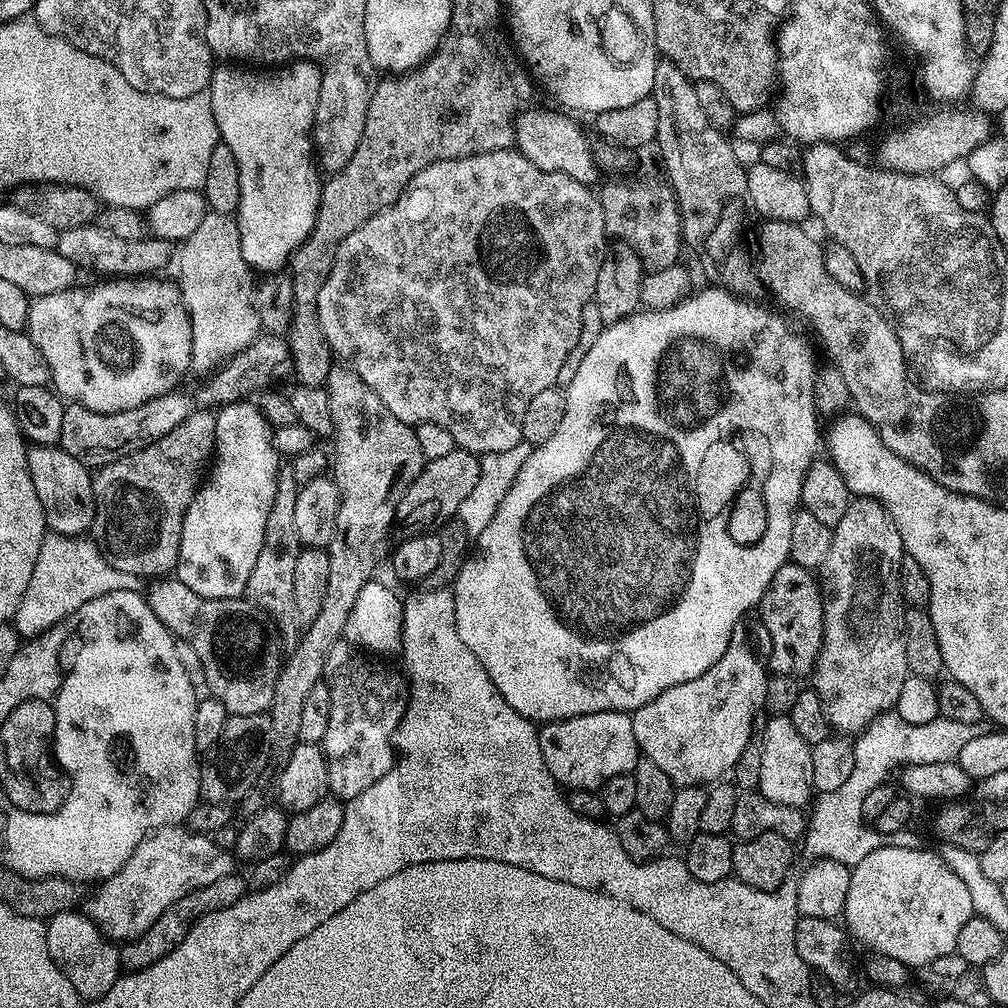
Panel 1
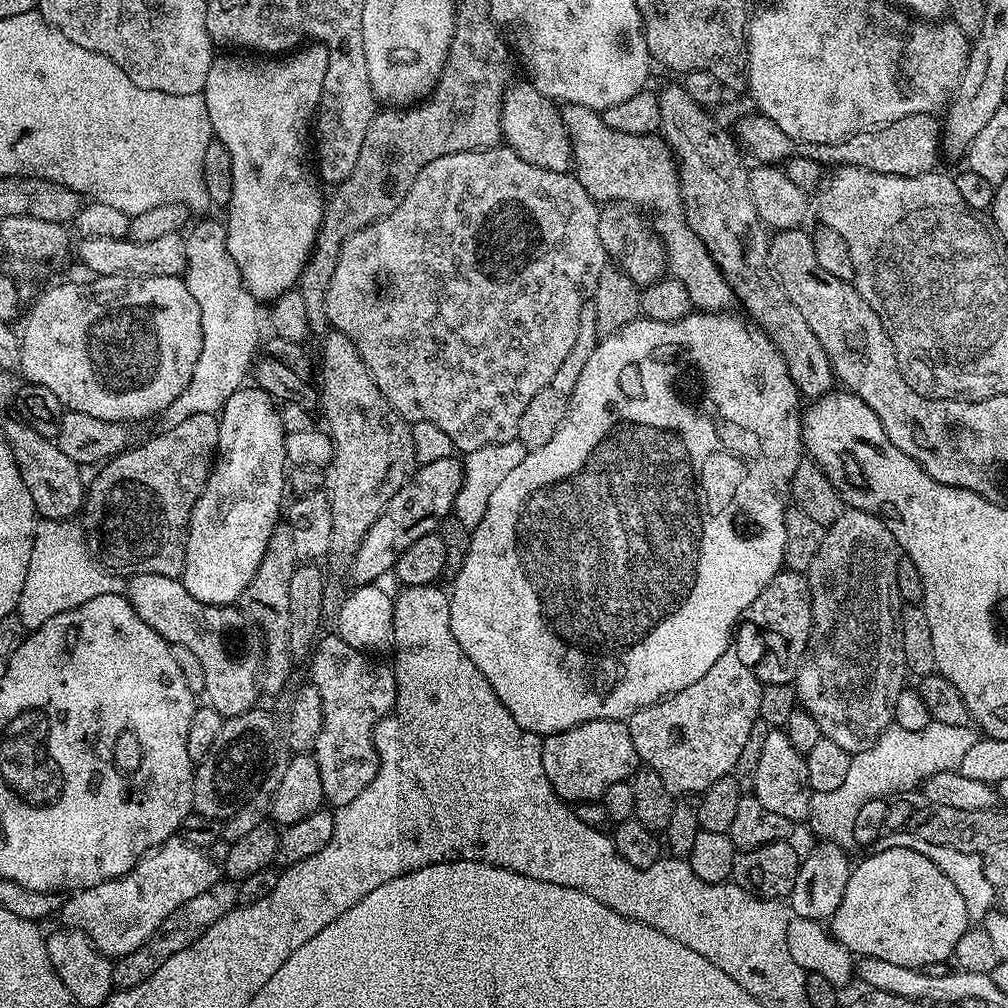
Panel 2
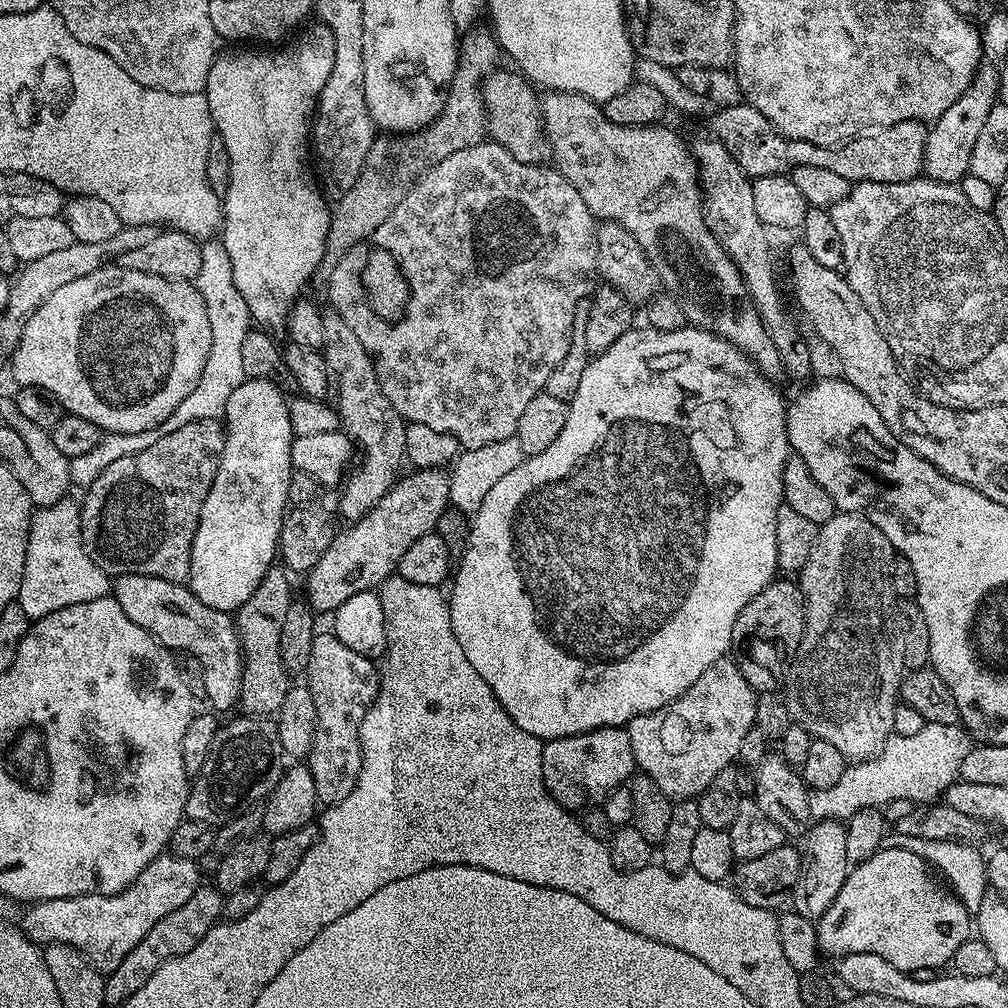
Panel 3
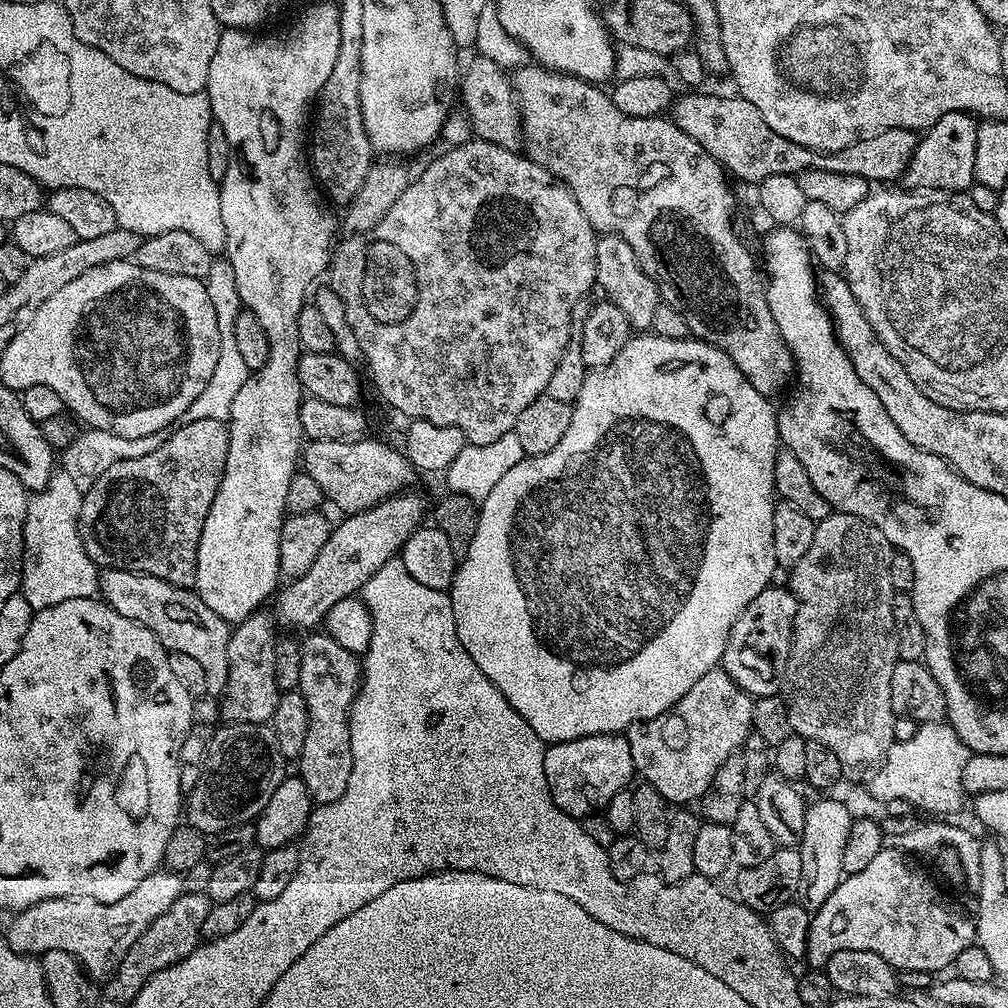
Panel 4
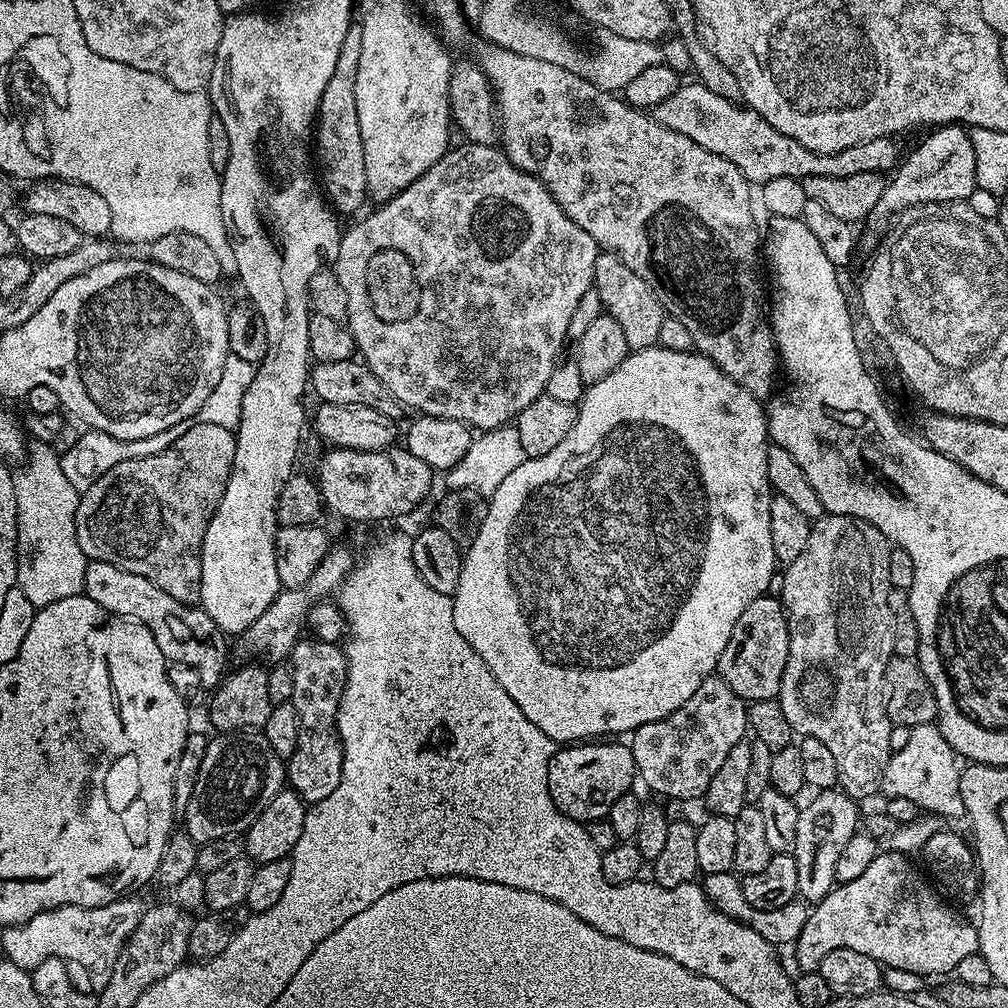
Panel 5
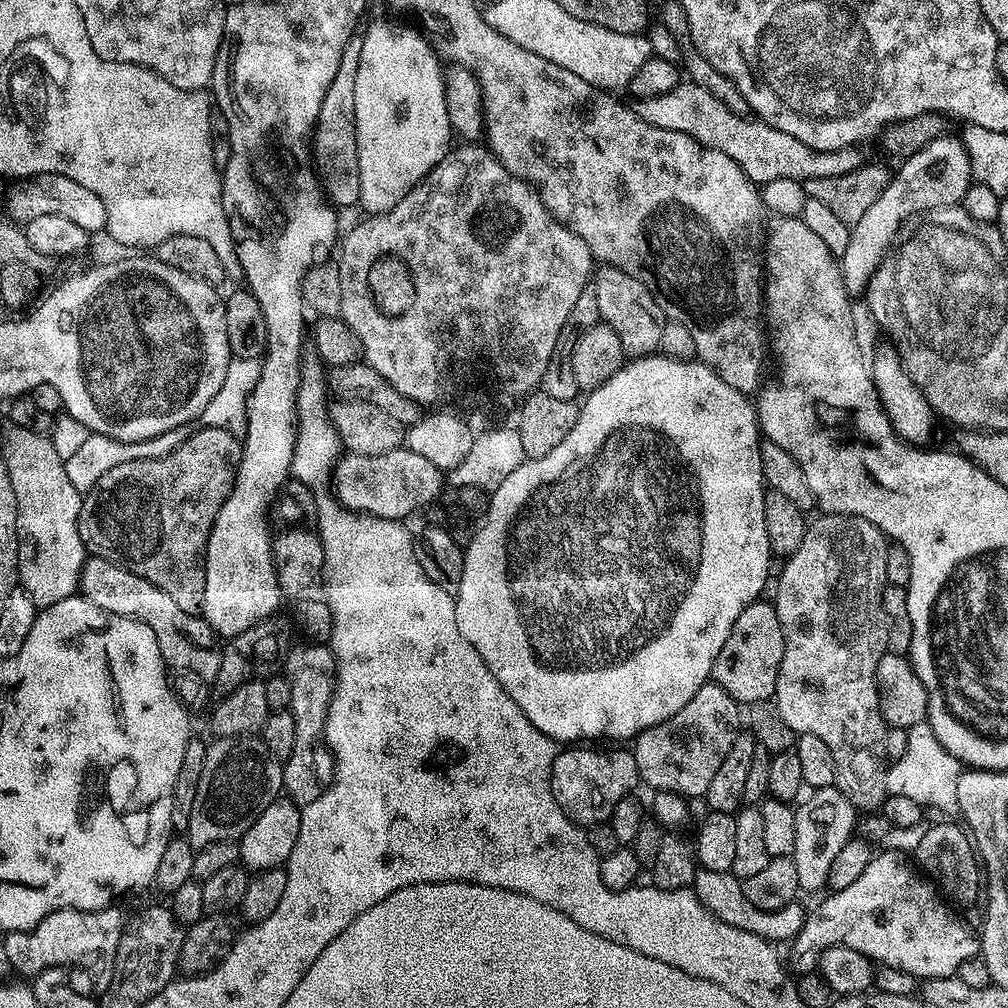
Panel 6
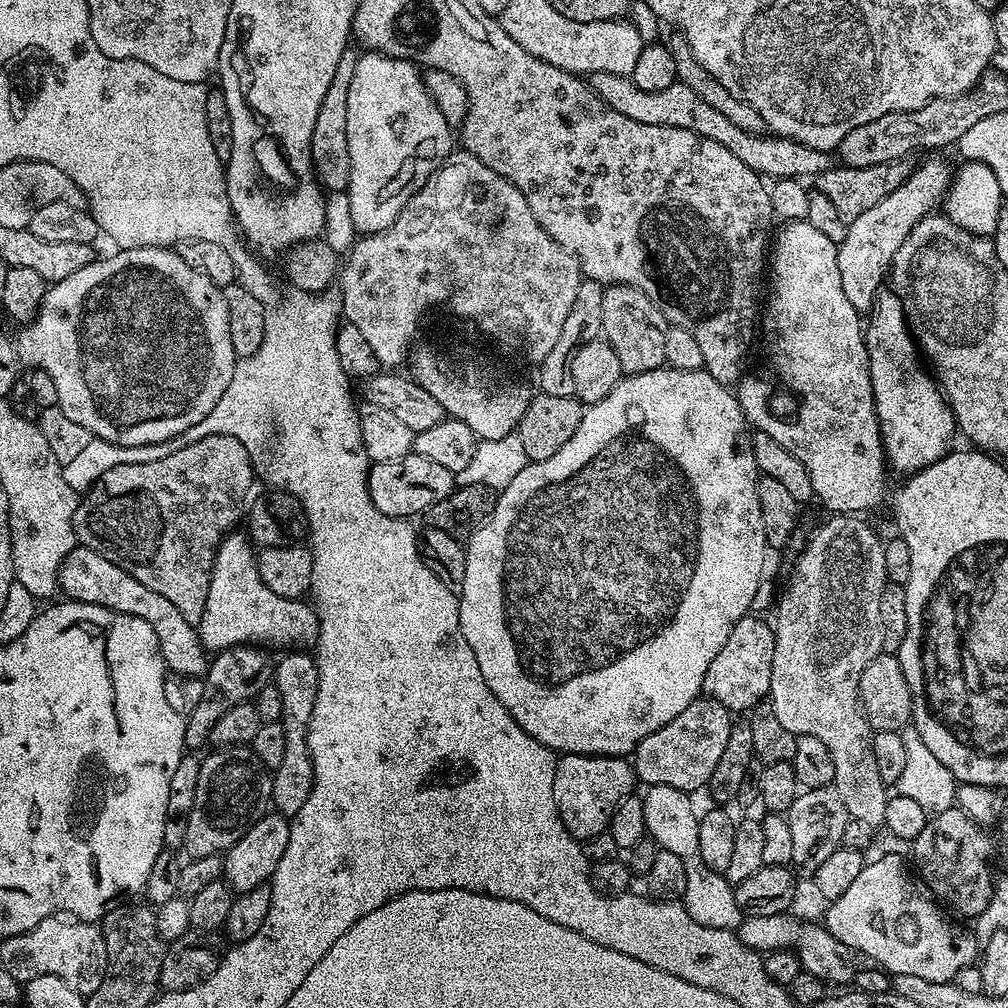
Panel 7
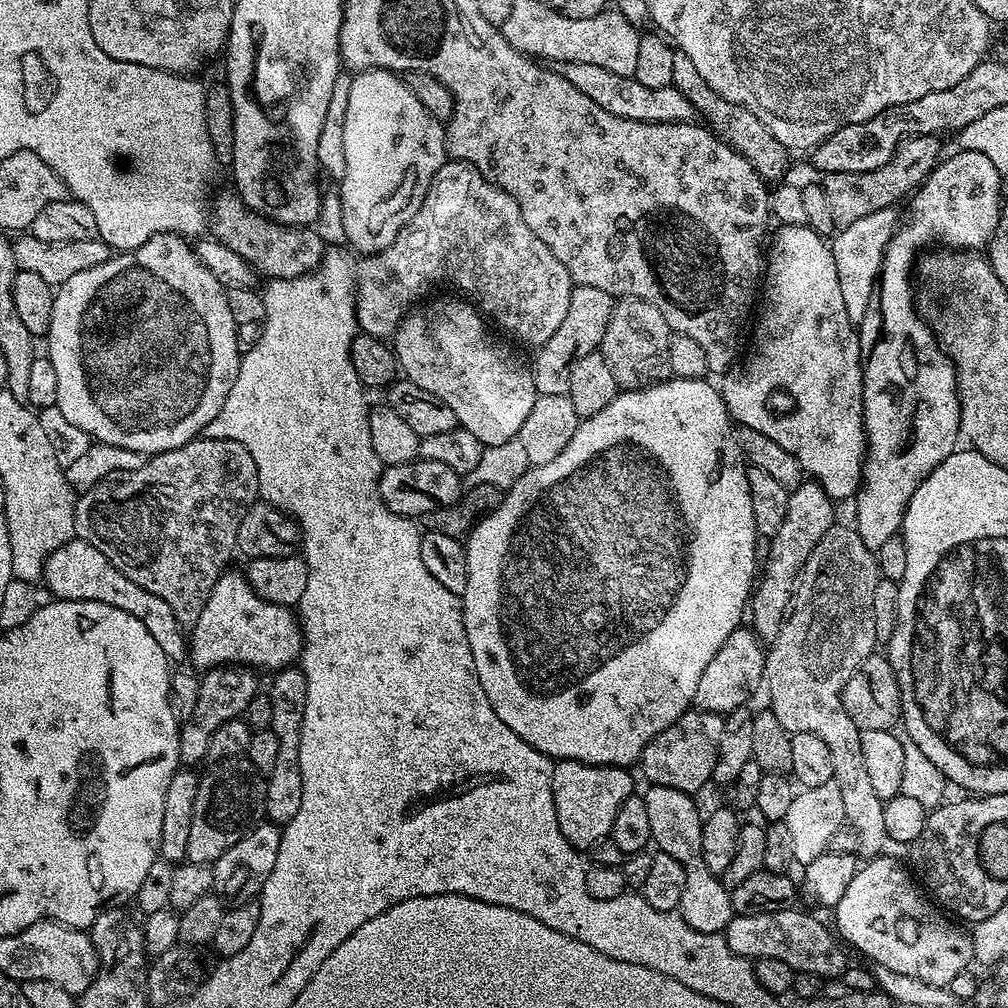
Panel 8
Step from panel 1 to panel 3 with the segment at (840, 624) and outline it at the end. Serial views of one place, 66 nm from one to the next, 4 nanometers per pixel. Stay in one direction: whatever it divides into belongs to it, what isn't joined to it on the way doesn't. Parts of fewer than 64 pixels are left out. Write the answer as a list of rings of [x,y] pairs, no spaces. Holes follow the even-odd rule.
[[[837,511],[836,515],[819,525],[814,550],[810,550],[810,558],[806,558],[806,566],[802,566],[802,570],[798,573],[798,583],[804,595],[804,629],[788,665],[782,685],[782,695],[788,707],[789,717],[795,723],[801,724],[815,739],[830,742],[830,746],[838,746],[838,750],[842,750],[845,760],[849,762],[873,760],[882,750],[882,746],[886,746],[889,736],[893,735],[894,710],[898,707],[900,681],[906,675],[902,646],[898,638],[898,630],[894,626],[894,606],[897,597],[892,595],[890,586],[890,562],[893,555],[894,549],[891,542],[886,538],[886,534],[882,534],[882,530],[878,530],[878,526],[874,526],[874,522],[853,512]]]

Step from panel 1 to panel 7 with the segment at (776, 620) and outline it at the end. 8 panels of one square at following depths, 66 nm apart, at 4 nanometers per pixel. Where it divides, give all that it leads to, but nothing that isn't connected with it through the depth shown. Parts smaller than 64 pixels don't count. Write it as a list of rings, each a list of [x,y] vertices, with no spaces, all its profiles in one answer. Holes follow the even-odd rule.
[[[755,614],[742,617],[730,630],[730,638],[726,638],[726,646],[718,650],[714,662],[706,670],[706,678],[702,689],[709,700],[716,700],[726,706],[733,714],[747,713],[768,696],[770,690],[770,670],[774,666],[774,646],[776,633],[773,625],[759,620]]]

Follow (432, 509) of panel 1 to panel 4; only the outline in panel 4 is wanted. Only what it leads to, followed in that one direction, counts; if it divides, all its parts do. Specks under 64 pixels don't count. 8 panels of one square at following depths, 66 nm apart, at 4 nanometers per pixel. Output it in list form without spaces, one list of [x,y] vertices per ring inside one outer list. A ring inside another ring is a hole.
[[[405,490],[399,496],[392,496],[388,500],[384,500],[378,506],[374,506],[370,510],[362,512],[354,512],[343,517],[341,524],[337,523],[333,527],[330,538],[326,538],[326,546],[322,546],[318,558],[314,558],[314,566],[310,566],[310,570],[306,570],[306,574],[302,574],[296,580],[288,580],[287,583],[279,589],[278,597],[280,601],[276,604],[276,612],[274,611],[274,619],[281,629],[284,628],[308,628],[304,630],[312,630],[312,628],[321,623],[325,614],[330,610],[330,606],[334,606],[338,602],[342,602],[342,598],[347,596],[356,596],[363,589],[364,584],[372,575],[377,572],[387,560],[393,559],[404,547],[406,538],[410,538],[410,534],[414,534],[416,529],[425,523],[424,520],[424,500],[418,493],[413,490]]]

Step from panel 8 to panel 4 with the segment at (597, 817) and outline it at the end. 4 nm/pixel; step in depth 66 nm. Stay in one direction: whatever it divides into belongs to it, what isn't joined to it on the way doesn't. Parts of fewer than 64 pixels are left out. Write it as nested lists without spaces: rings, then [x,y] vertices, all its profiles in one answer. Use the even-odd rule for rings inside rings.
[[[624,734],[583,736],[577,740],[548,744],[544,749],[544,773],[552,802],[568,816],[583,818],[603,813],[614,794],[627,789],[633,783],[635,772],[636,767],[630,758],[630,742]]]

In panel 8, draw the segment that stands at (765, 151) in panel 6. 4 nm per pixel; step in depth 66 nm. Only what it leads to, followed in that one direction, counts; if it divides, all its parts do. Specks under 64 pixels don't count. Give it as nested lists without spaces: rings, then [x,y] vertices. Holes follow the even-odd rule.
[[[551,61],[552,71],[558,73],[566,82],[573,84],[590,102],[598,102],[602,110],[610,110],[610,114],[618,114],[618,118],[658,122],[660,124],[687,124],[697,119],[698,113],[694,105],[674,87],[651,88],[642,86],[635,76],[614,74],[614,70],[606,70],[602,66],[594,66],[591,62]]]

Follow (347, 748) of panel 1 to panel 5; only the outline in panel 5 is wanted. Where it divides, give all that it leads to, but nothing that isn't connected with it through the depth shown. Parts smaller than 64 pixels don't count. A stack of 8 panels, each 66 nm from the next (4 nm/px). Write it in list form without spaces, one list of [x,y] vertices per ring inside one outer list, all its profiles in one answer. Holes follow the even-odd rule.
[[[301,638],[292,647],[290,667],[294,678],[290,703],[298,714],[298,746],[286,761],[286,784],[311,806],[322,802],[322,798],[330,798],[342,778],[344,751],[336,735],[336,715],[346,686],[348,663],[339,643]]]

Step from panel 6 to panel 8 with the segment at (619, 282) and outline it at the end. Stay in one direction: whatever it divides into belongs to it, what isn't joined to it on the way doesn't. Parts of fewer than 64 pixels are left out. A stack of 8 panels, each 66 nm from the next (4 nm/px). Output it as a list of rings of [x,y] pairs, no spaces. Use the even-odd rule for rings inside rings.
[[[620,298],[615,301],[598,351],[610,362],[617,386],[624,390],[646,388],[672,376],[670,342],[673,335],[671,326],[666,318],[662,318],[662,310],[658,310],[658,306],[650,306],[650,302],[645,300]]]

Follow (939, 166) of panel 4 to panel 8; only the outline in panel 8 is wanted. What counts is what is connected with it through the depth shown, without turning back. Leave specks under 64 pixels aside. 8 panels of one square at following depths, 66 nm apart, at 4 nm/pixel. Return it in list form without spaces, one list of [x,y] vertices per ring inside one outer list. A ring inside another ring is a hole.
[[[890,207],[874,214],[866,214],[866,218],[858,218],[858,222],[843,225],[831,237],[834,266],[838,266],[838,287],[842,290],[842,298],[846,302],[846,314],[850,314],[853,324],[857,326],[862,322],[862,318],[866,318],[870,298],[876,292],[876,281],[880,278],[884,251],[898,227],[896,211],[895,207]]]

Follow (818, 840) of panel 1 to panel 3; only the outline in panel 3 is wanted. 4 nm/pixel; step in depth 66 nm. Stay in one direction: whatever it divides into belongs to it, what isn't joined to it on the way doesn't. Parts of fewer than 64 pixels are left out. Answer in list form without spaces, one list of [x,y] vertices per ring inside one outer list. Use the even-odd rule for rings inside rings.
[[[924,723],[918,734],[905,736],[891,735],[882,746],[882,750],[873,760],[861,760],[855,766],[850,766],[842,774],[842,779],[834,782],[826,790],[812,790],[808,793],[809,814],[813,821],[819,822],[825,818],[847,822],[856,811],[862,807],[883,806],[892,799],[910,799],[915,802],[936,802],[941,799],[952,784],[960,779],[962,762],[966,754],[974,746],[974,741],[967,730],[960,724],[930,724]]]

